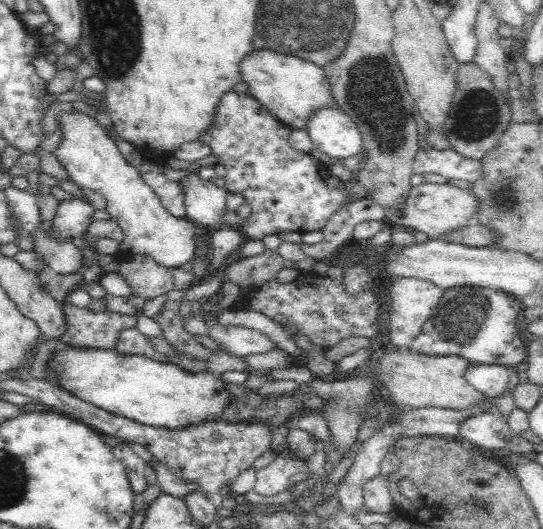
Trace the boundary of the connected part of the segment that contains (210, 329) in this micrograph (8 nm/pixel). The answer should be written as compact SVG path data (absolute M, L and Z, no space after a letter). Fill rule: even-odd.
M192 315L185 320L185 329L188 332L198 335L206 335L219 341L228 351L235 353L239 357L249 356L249 354L267 354L267 352L279 349L275 342L253 328L243 328L242 326L223 326L216 319L205 323L200 317Z

